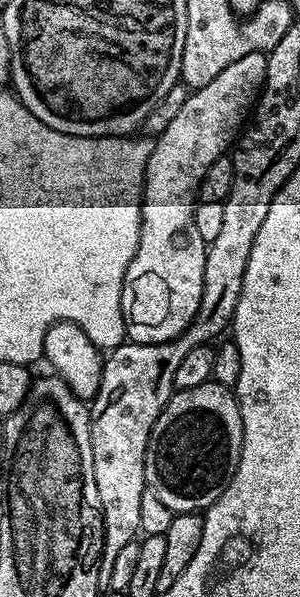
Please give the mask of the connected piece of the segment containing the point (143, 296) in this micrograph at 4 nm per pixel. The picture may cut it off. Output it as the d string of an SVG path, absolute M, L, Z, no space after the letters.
M253 53L252 55L244 55L244 59L236 59L236 63L224 67L224 71L220 71L220 75L216 75L216 79L212 79L212 83L193 90L187 96L184 107L180 107L180 111L172 119L172 123L168 123L168 127L164 127L164 131L159 133L154 141L154 150L146 164L146 183L142 187L142 226L140 227L140 239L136 247L136 255L132 259L132 263L128 263L128 271L124 275L124 287L122 288L122 318L126 324L127 338L135 345L155 345L156 343L173 341L175 337L179 337L194 322L194 317L198 314L200 299L204 291L204 263L206 262L206 250L208 248L208 244L200 237L196 229L196 223L194 222L198 188L204 179L204 175L208 175L208 167L212 167L212 163L216 163L221 159L227 150L235 144L236 138L239 136L240 130L243 128L244 122L247 120L256 98L262 92L262 86L266 84L266 58L267 54Z

